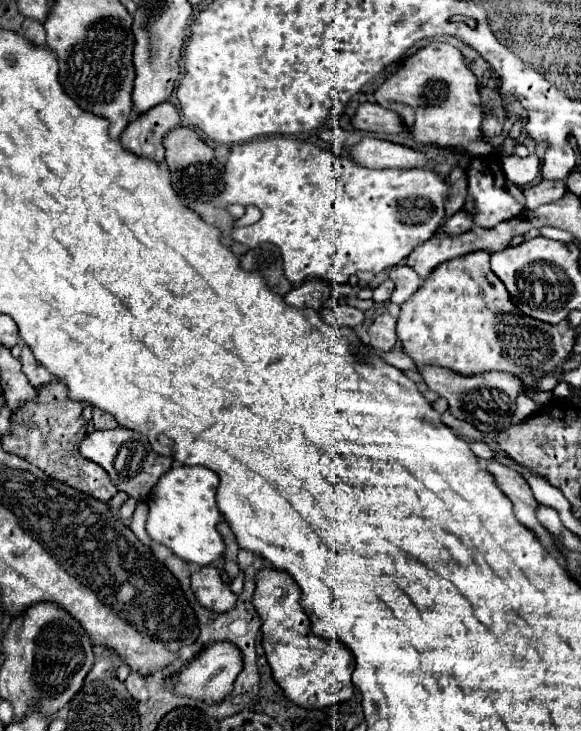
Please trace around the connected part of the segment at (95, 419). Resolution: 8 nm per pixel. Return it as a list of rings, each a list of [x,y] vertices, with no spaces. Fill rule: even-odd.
[[[94,408],[92,412],[94,412],[92,414],[92,424],[94,424],[96,430],[108,430],[108,428],[118,426],[118,422],[116,422],[116,418],[112,418],[112,414],[108,414],[104,410],[98,410],[98,408]]]

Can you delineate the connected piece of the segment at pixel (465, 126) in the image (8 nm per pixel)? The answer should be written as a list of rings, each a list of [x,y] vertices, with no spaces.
[[[432,42],[412,54],[378,90],[376,102],[402,116],[416,142],[456,150],[471,157],[492,155],[481,130],[484,112],[476,74],[466,66],[464,54],[448,42]]]

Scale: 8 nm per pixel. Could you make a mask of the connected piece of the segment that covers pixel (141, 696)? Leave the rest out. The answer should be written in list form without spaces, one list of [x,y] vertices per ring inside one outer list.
[[[130,672],[130,676],[126,678],[126,688],[128,692],[138,700],[138,702],[146,702],[148,700],[148,678],[138,674],[138,672]]]

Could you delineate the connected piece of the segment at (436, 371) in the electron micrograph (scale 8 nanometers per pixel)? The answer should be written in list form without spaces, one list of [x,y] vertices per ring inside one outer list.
[[[420,366],[420,374],[430,390],[438,392],[448,400],[450,412],[458,420],[466,420],[484,432],[488,438],[494,438],[502,428],[510,422],[510,416],[516,410],[516,398],[524,392],[524,382],[512,374],[504,372],[486,372],[480,376],[460,376],[456,372],[448,372],[448,368],[432,368]]]

